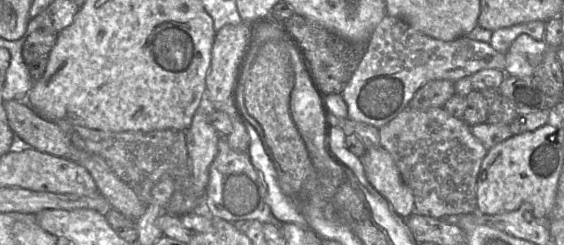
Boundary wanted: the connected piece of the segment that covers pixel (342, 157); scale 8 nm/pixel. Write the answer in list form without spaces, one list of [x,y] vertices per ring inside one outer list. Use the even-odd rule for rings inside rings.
[[[338,125],[330,126],[328,132],[328,146],[330,153],[341,164],[351,169],[360,184],[366,187],[370,191],[370,193],[372,193],[377,198],[384,199],[387,202],[387,200],[378,193],[378,191],[367,179],[361,159],[346,148],[345,139],[346,133],[341,127],[339,127]]]

